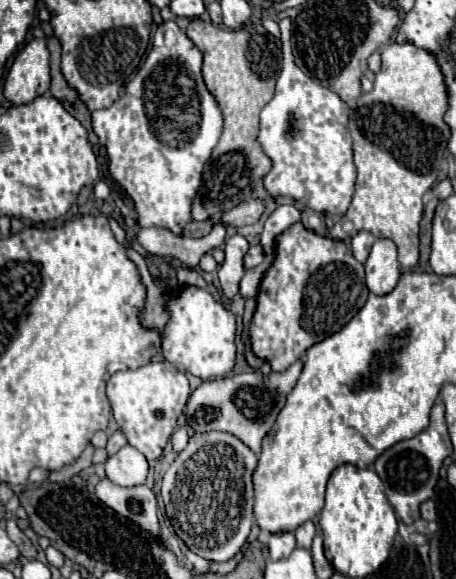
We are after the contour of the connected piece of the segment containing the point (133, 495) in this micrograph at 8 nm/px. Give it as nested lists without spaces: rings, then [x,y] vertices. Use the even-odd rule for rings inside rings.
[[[104,478],[96,486],[96,496],[114,512],[134,522],[140,530],[146,530],[152,538],[160,540],[162,530],[158,522],[158,500],[146,484],[122,488]]]

